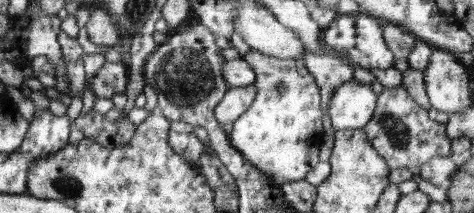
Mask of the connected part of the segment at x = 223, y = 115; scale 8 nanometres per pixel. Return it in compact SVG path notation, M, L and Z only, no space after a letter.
M255 83L241 88L231 87L219 101L219 105L215 109L215 119L218 119L220 125L234 123L251 107L255 95L257 95Z

